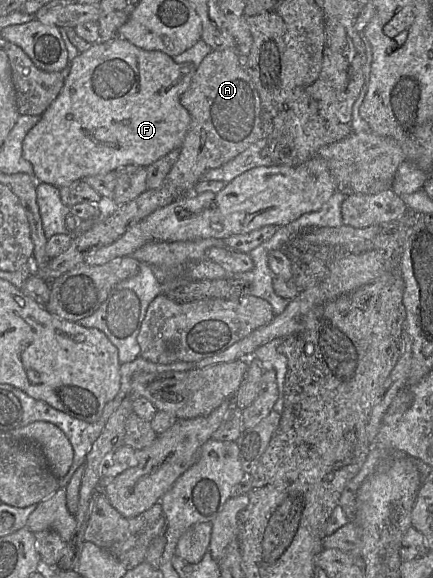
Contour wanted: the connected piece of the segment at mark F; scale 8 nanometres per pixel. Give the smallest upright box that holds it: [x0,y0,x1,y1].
[22,36,196,188]

